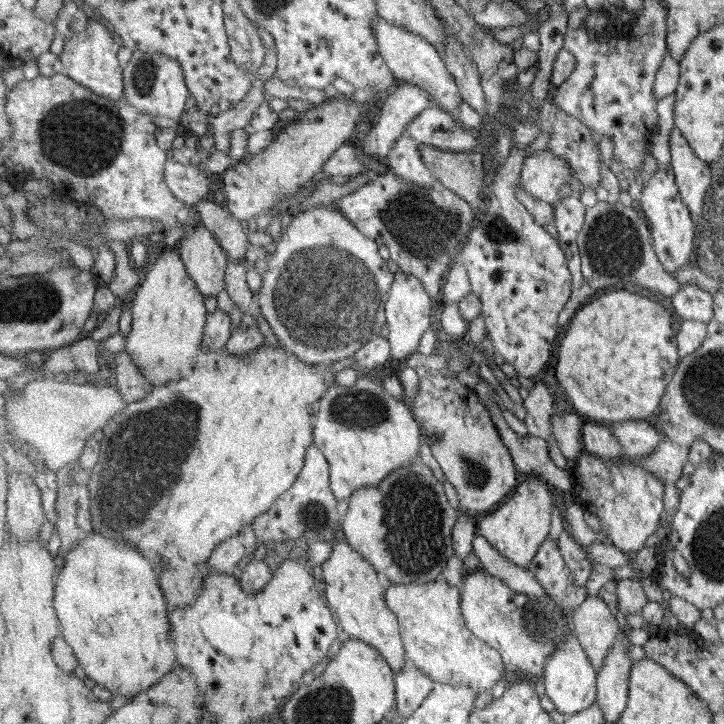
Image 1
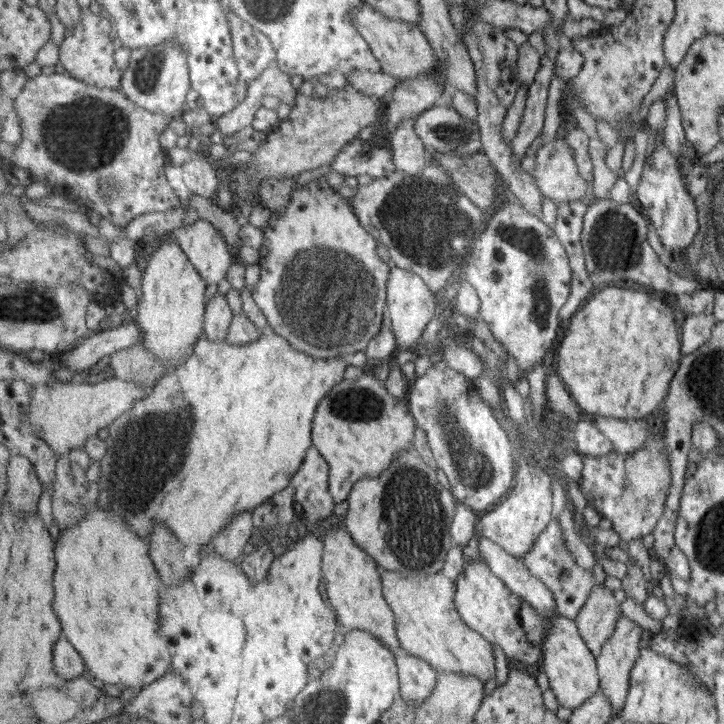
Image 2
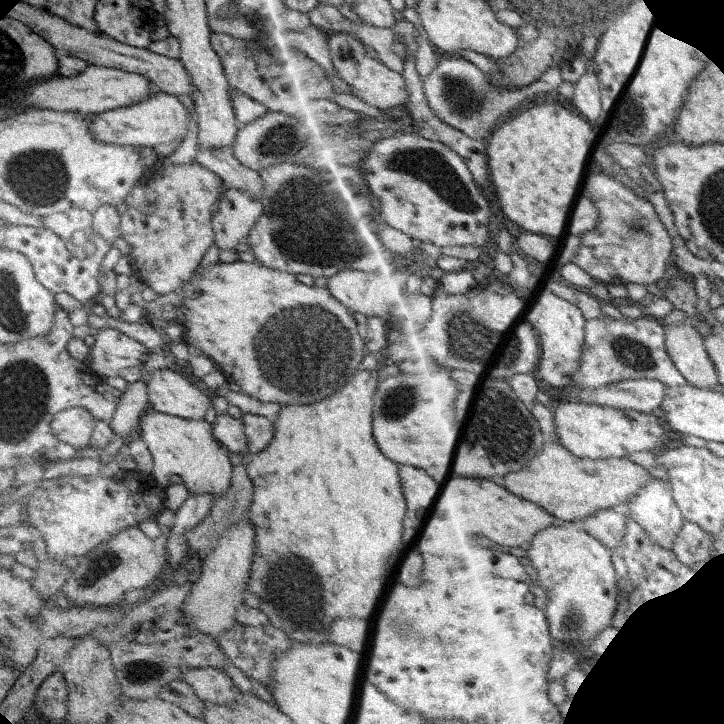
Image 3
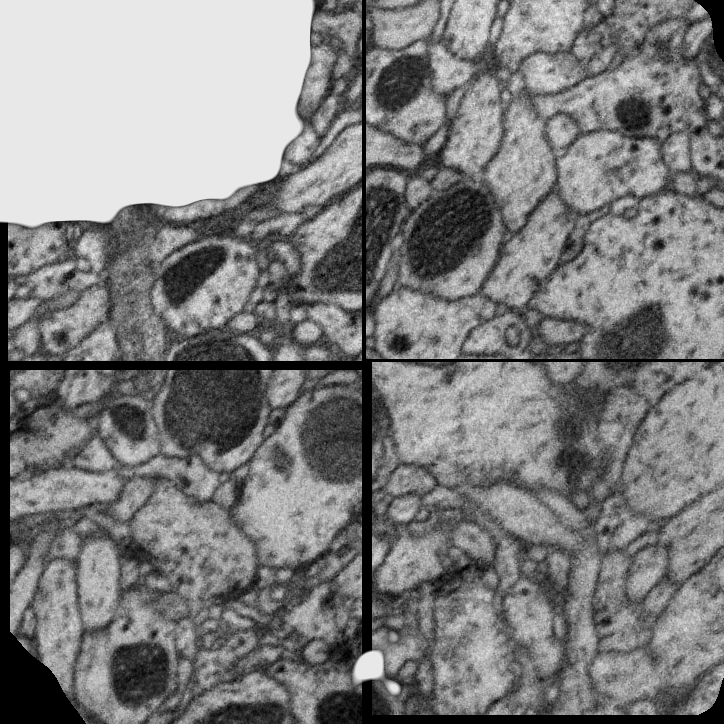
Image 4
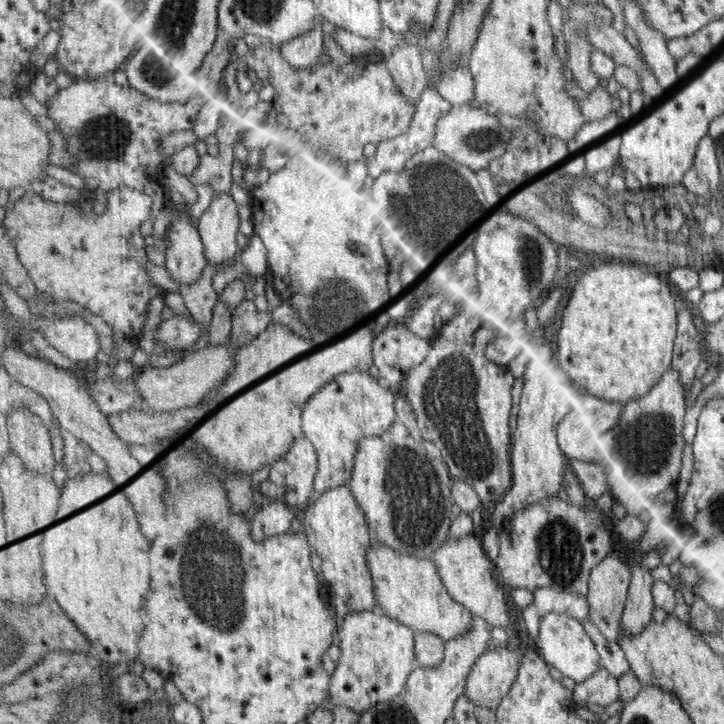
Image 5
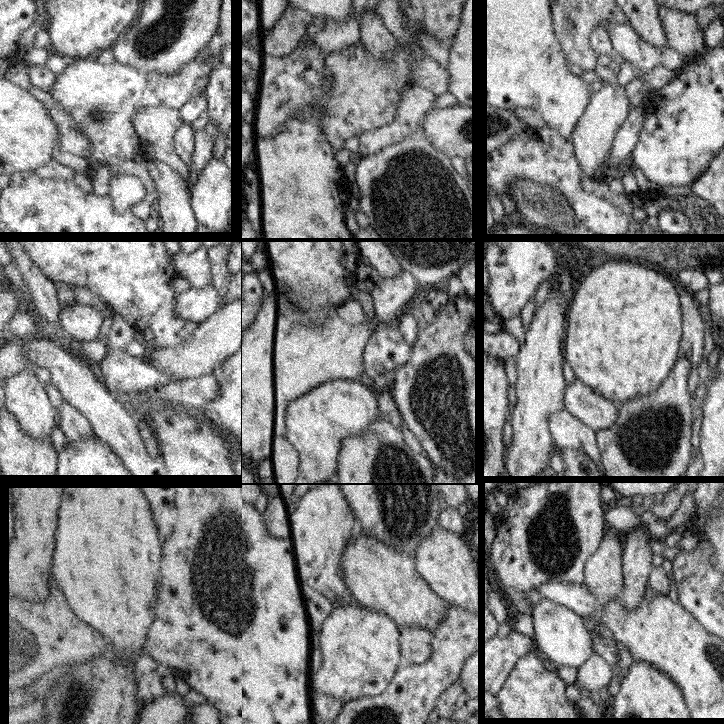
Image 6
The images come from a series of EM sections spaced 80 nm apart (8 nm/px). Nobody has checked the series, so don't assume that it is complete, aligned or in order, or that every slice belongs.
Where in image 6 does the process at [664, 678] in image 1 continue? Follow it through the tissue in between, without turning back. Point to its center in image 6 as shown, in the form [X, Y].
[661, 632]

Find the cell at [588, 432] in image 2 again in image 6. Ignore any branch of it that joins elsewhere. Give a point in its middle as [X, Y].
[571, 433]

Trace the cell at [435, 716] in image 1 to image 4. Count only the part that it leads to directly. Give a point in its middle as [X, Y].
[543, 71]

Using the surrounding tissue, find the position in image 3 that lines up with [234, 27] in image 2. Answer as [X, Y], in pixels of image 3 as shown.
[39, 223]

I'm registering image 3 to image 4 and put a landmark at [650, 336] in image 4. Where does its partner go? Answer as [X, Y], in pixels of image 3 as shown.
[408, 638]

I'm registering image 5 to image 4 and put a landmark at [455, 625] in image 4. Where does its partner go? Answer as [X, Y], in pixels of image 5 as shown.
[102, 272]

